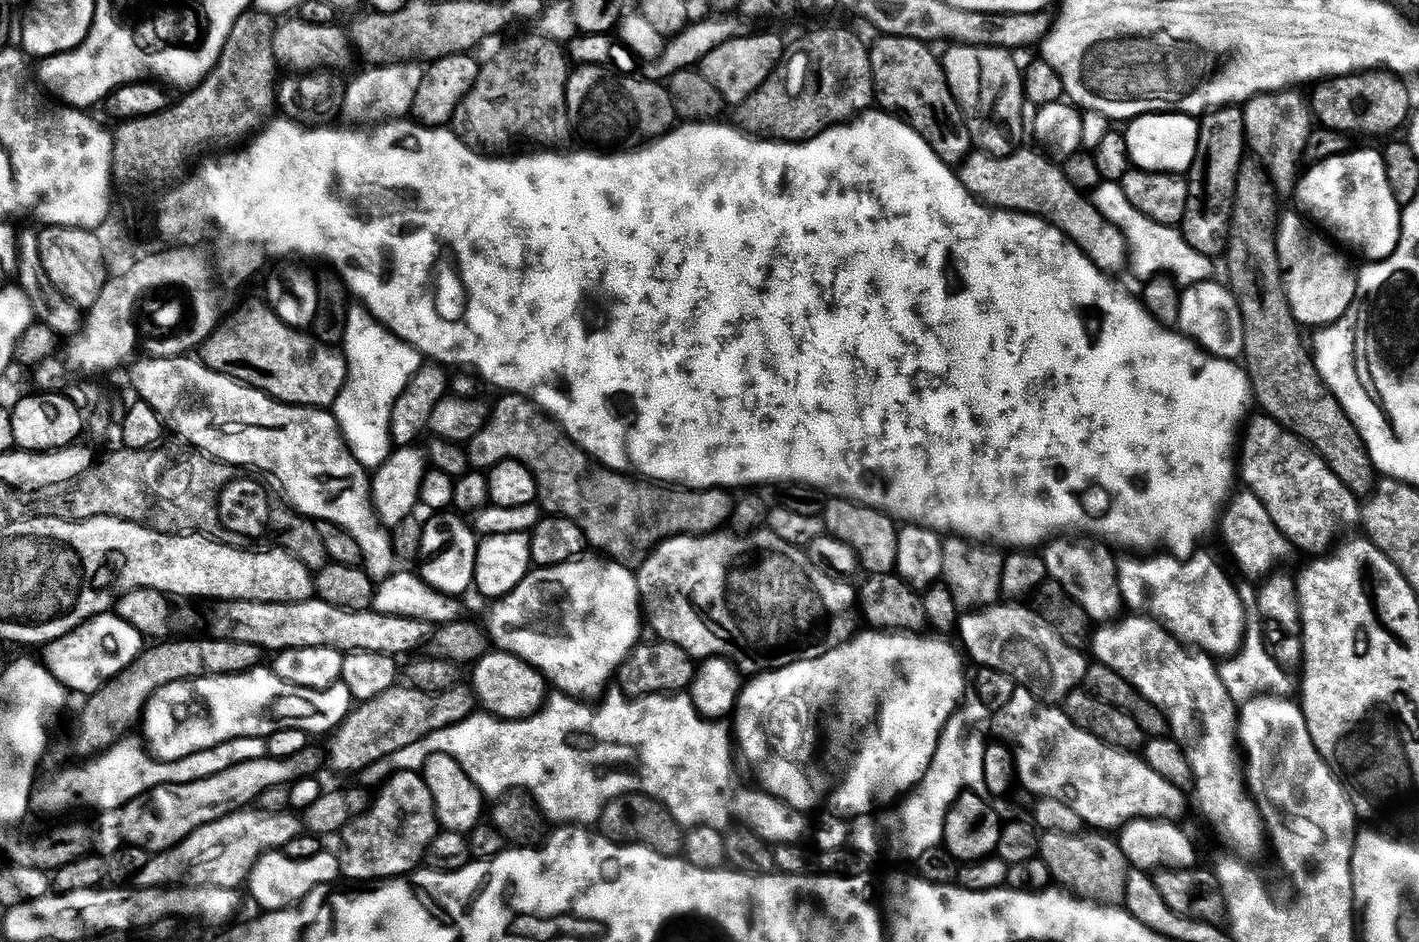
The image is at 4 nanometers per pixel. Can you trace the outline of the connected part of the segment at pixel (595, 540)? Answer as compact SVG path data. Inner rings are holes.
M504 394L499 398L482 431L466 445L471 467L490 470L503 460L522 462L534 478L541 509L573 520L585 541L607 559L636 570L662 541L675 536L710 536L731 521L731 491L669 486L605 468L587 456L548 413L525 396Z

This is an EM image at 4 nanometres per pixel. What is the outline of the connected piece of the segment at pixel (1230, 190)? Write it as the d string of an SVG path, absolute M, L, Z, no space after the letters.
M1229 106L1215 109L1200 120L1200 147L1202 149L1202 164L1204 160L1204 185L1200 188L1200 193L1195 193L1190 204L1191 215L1196 215L1212 234L1217 233L1225 226L1232 223L1232 210L1236 202L1236 183L1240 166L1246 159L1246 126L1244 125L1244 109L1240 106Z

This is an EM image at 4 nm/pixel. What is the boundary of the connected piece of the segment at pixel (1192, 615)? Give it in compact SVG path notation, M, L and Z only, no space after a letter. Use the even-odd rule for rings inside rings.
M1197 554L1191 560L1178 560L1167 558L1168 560L1148 560L1143 564L1140 560L1123 561L1122 576L1125 581L1132 583L1132 588L1136 593L1132 600L1140 604L1144 596L1140 592L1148 591L1148 608L1155 619L1159 620L1177 640L1201 653L1213 658L1231 658L1241 651L1245 643L1244 637L1244 604L1240 601L1240 596L1236 593L1236 588L1232 585L1232 580L1220 569L1220 564L1212 556Z

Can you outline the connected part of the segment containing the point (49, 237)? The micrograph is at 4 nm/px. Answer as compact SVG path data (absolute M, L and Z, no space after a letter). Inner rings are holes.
M48 226L38 236L40 245L40 261L44 272L48 275L49 285L55 291L62 293L66 299L71 300L77 308L87 310L96 305L96 299L104 287L109 283L108 268L104 265L104 244L99 240L95 231L86 228L57 228Z

